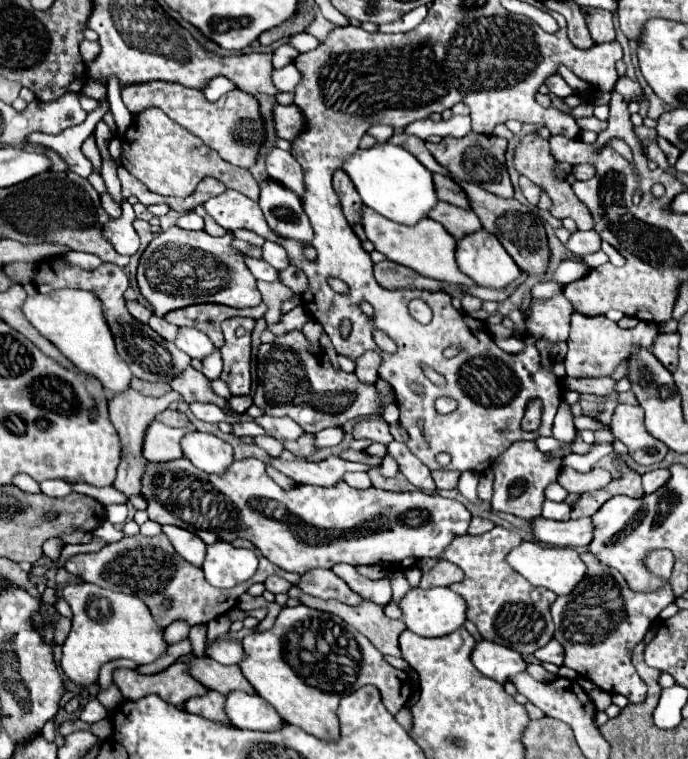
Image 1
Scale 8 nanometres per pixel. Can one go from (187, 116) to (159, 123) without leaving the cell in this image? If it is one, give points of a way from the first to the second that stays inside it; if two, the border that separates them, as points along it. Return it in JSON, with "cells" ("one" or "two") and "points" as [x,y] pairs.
{"cells":"two","points":[[136,114],[146,111],[151,107],[163,110],[168,115],[168,118],[186,128],[188,132],[201,138],[204,144],[215,150],[222,159]]}

